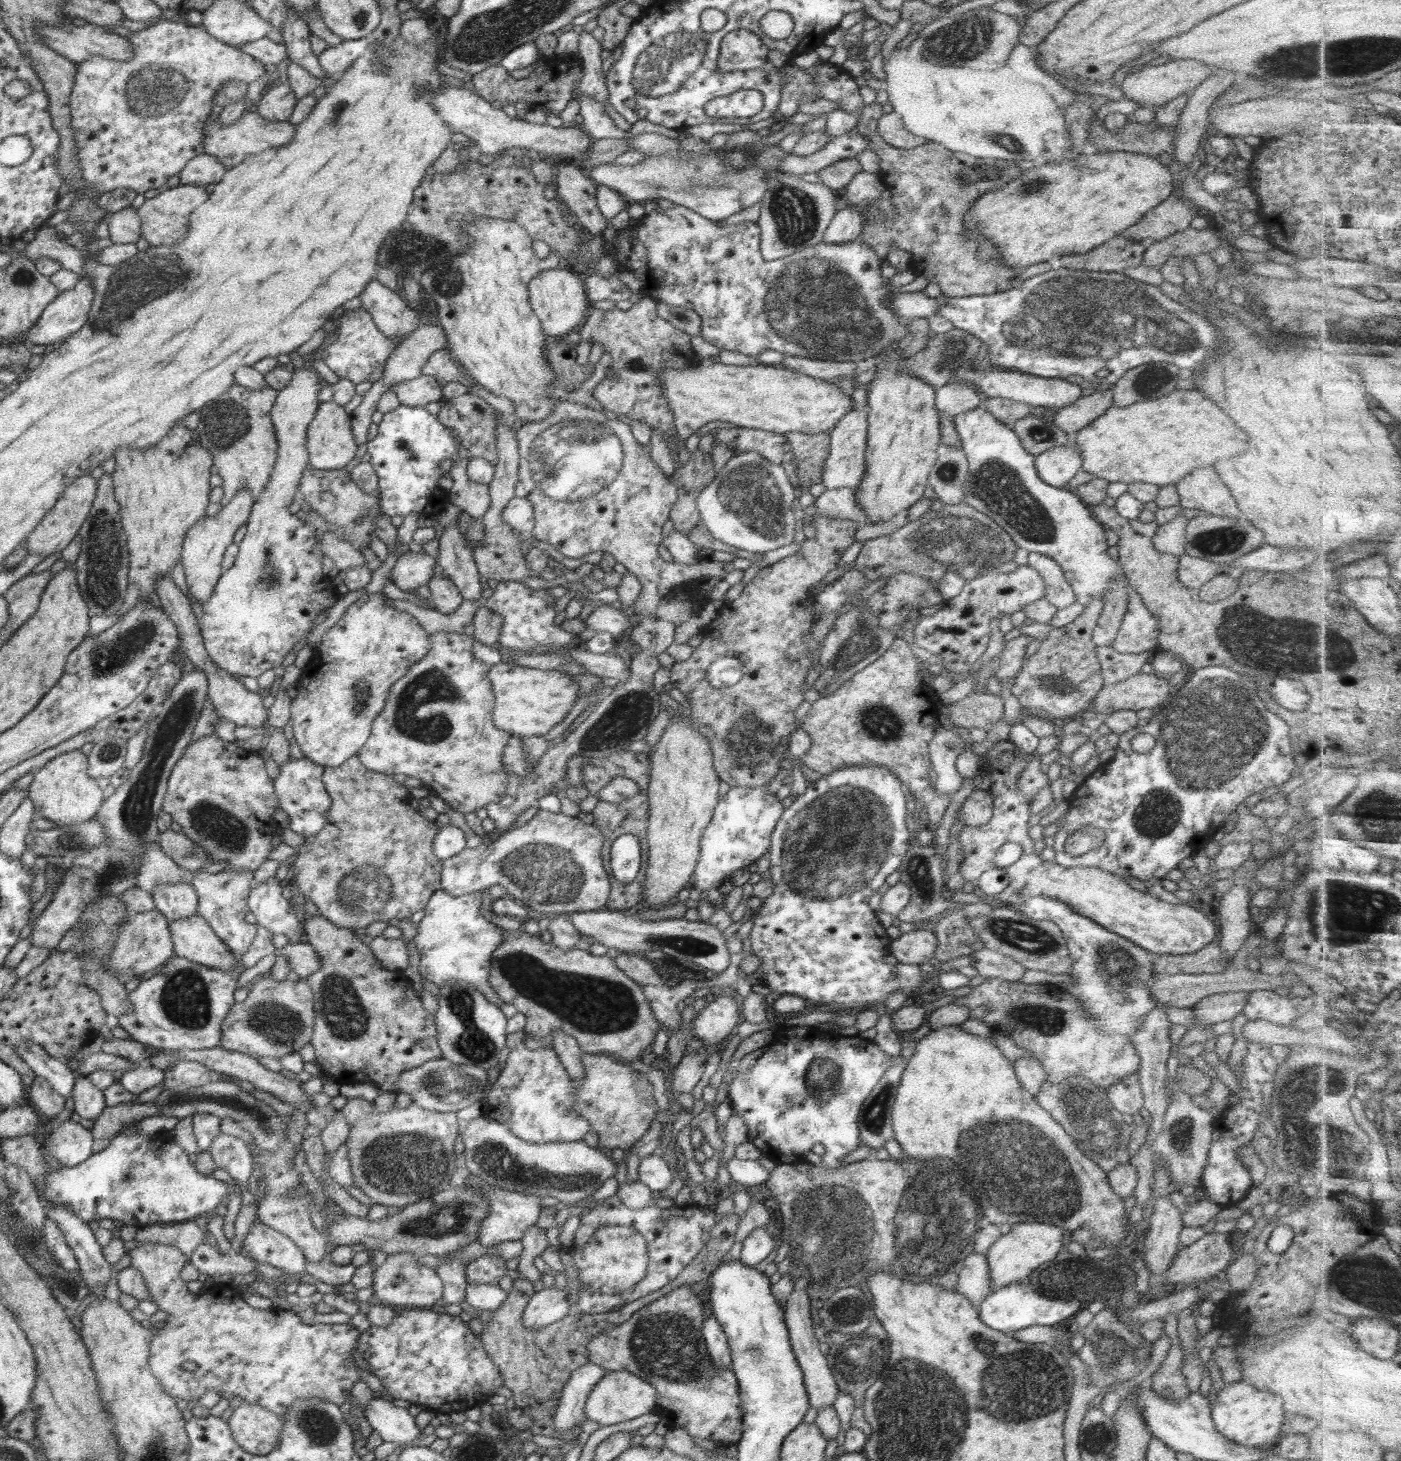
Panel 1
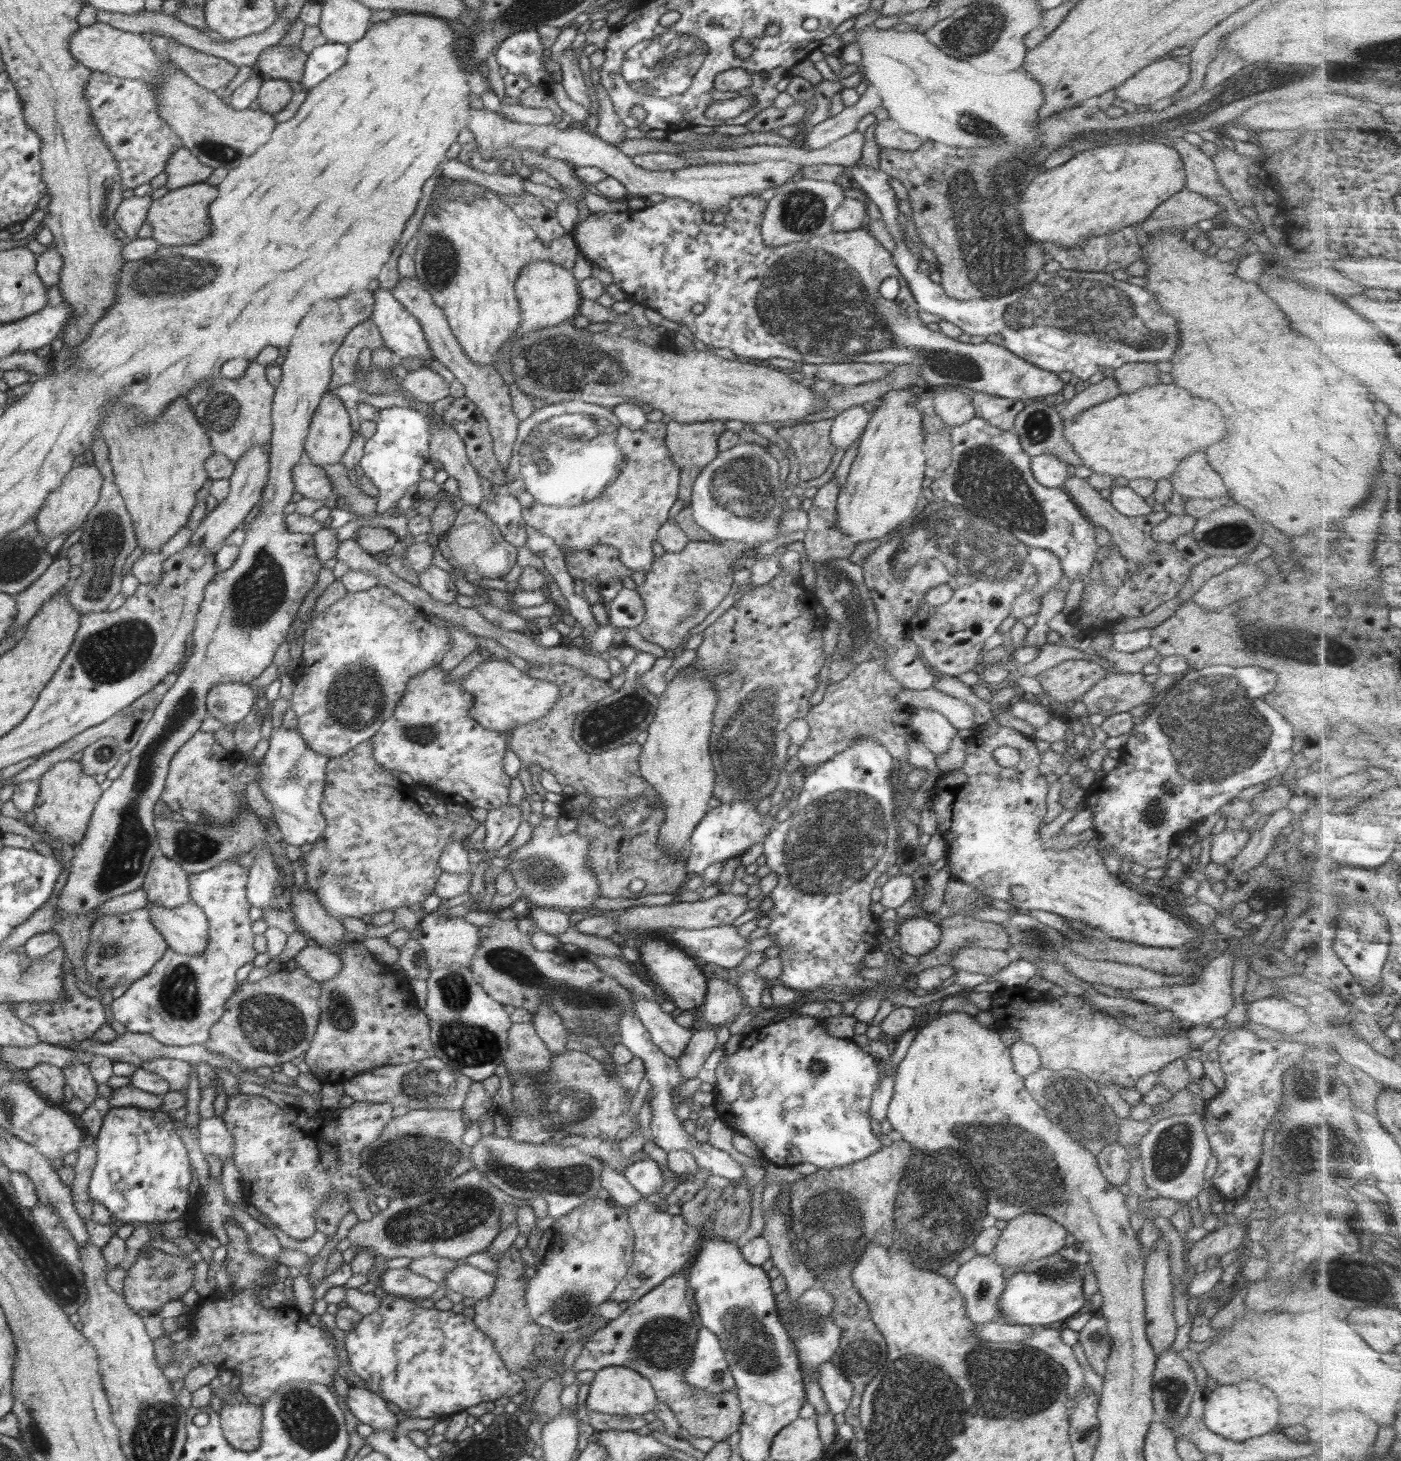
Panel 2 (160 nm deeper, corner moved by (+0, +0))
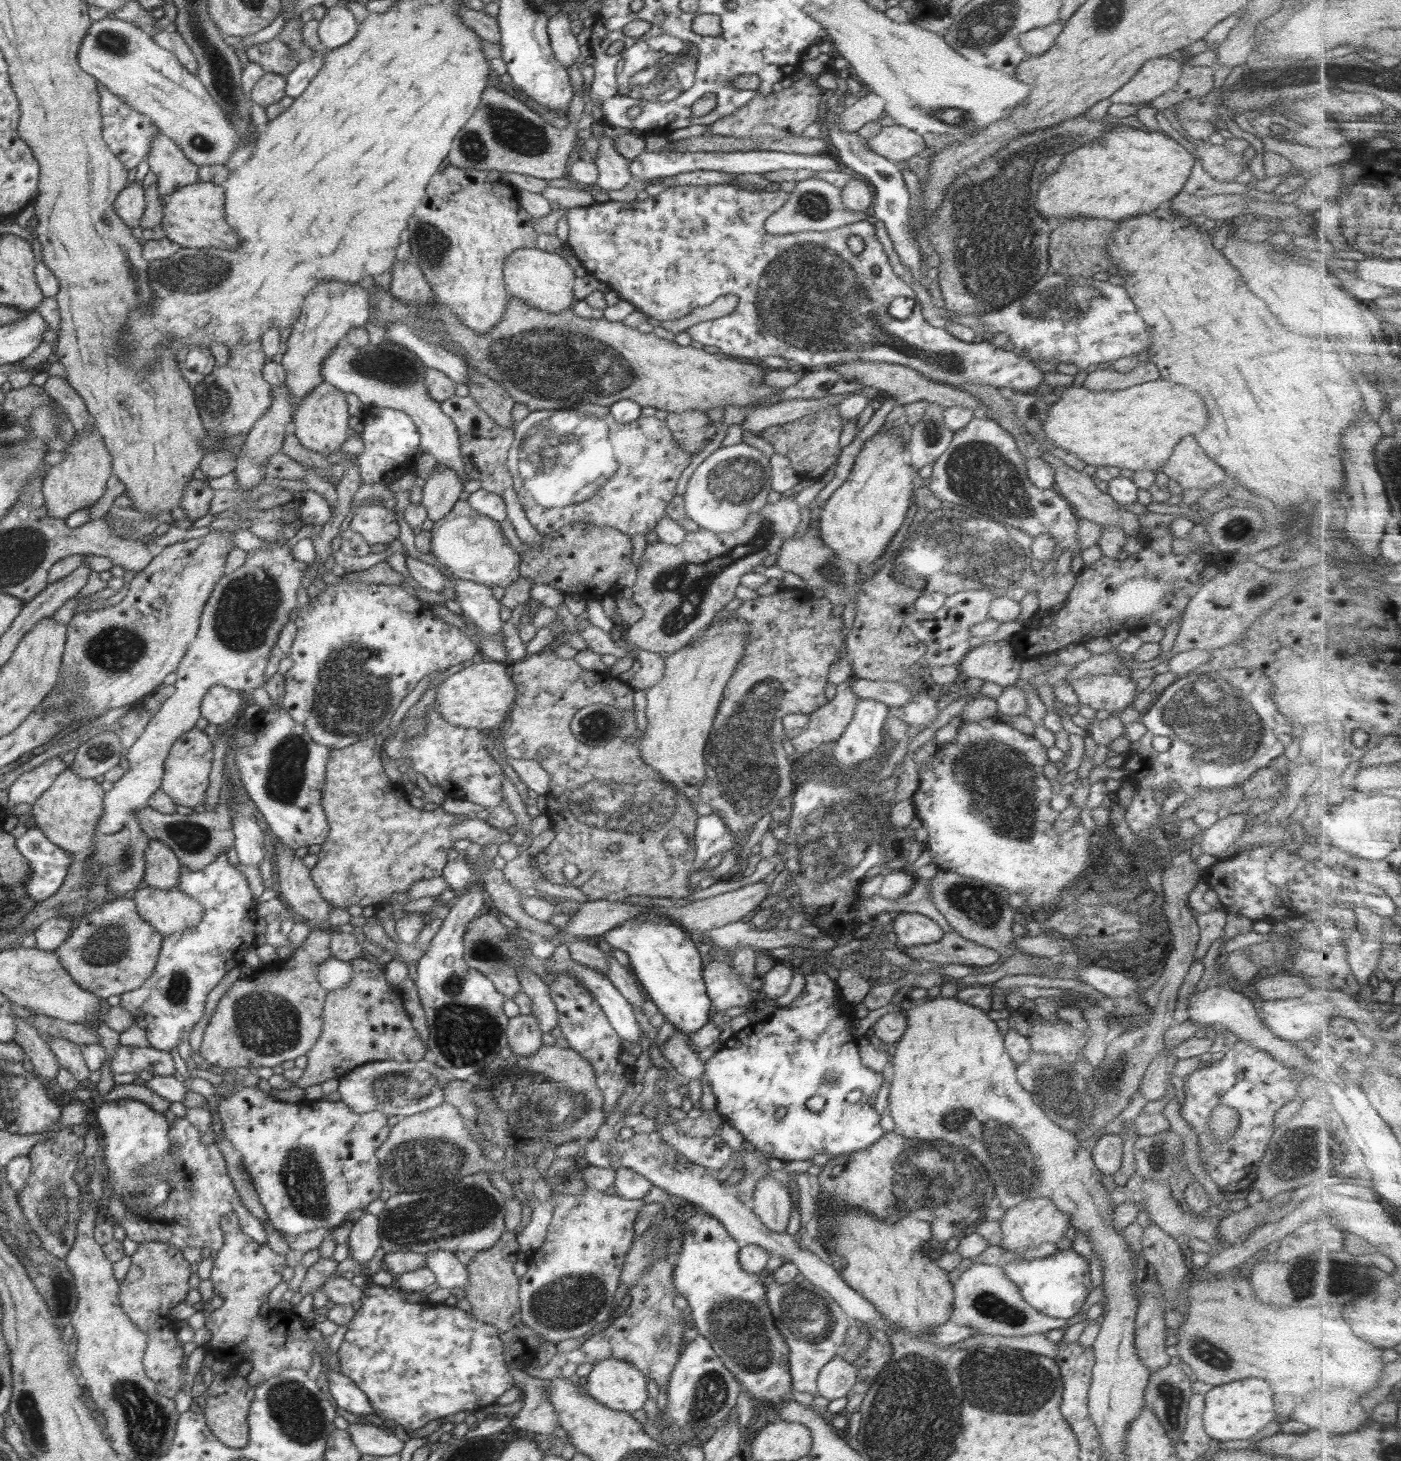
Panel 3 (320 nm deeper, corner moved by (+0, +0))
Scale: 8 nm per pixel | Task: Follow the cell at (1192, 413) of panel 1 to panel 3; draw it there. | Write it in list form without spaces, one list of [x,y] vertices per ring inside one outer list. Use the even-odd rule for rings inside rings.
[[[1160,378],[1150,382],[1136,384],[1124,390],[1100,391],[1088,390],[1084,385],[1080,387],[1066,386],[1058,389],[1059,400],[1049,404],[1048,418],[1043,423],[1043,431],[1056,446],[1071,452],[1086,465],[1115,466],[1120,470],[1128,468],[1154,471],[1160,468],[1170,458],[1174,444],[1180,439],[1196,434],[1208,422],[1208,412],[1202,398],[1188,390],[1186,386],[1178,386],[1174,382],[1166,382]]]

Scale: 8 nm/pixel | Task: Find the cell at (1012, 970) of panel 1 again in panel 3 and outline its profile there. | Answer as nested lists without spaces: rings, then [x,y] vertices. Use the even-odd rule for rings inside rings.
[[[954,930],[952,932],[946,932],[938,942],[933,942],[929,945],[906,947],[905,950],[901,951],[905,952],[905,954],[912,959],[915,958],[919,961],[935,962],[941,965],[966,965],[969,967],[990,966],[991,964],[994,964],[994,962],[996,962],[1000,957],[1000,955],[994,949],[976,944],[975,942],[960,936],[960,934]]]

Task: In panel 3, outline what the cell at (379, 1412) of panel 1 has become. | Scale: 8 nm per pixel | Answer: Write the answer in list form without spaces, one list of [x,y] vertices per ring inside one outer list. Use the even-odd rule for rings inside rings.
[[[329,1372],[326,1376],[328,1388],[336,1406],[352,1414],[373,1414],[373,1408],[368,1397],[350,1378],[338,1372]]]

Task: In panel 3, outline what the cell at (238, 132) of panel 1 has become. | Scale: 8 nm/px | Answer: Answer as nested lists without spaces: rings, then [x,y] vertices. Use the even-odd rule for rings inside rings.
[[[110,17],[92,22],[79,46],[77,57],[80,68],[84,72],[96,78],[128,106],[140,114],[149,116],[152,123],[158,127],[158,131],[178,145],[186,159],[197,166],[226,165],[236,148],[242,148],[242,145],[248,144],[250,140],[256,142],[262,133],[263,128],[256,127],[252,122],[246,137],[238,135],[234,131],[232,121],[212,100],[212,95],[208,94],[200,79],[193,75],[169,50],[157,45],[146,30],[130,22]]]

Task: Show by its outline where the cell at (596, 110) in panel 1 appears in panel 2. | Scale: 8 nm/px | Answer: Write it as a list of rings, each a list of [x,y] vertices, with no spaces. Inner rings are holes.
[[[564,51],[558,58],[557,63],[562,69],[562,86],[567,92],[567,95],[577,102],[579,105],[584,105],[590,109],[590,95],[588,95],[588,87],[586,80],[580,71],[578,61],[574,57],[572,51]]]

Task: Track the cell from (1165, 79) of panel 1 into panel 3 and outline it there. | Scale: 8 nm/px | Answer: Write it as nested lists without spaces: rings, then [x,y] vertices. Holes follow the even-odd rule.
[[[1177,57],[1150,58],[1109,99],[1118,104],[1149,103],[1170,90],[1179,81],[1180,75],[1181,63]]]

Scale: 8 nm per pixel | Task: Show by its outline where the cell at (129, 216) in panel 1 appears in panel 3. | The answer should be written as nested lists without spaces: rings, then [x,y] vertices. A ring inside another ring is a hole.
[[[134,180],[128,184],[115,201],[115,212],[130,228],[139,227],[140,218],[146,209],[142,184]]]

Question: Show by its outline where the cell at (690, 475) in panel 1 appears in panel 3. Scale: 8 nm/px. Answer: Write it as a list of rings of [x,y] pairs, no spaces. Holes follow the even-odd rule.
[[[688,410],[680,414],[666,414],[665,421],[676,444],[692,456],[702,452],[716,434],[715,425],[708,425],[709,417],[698,410]]]

